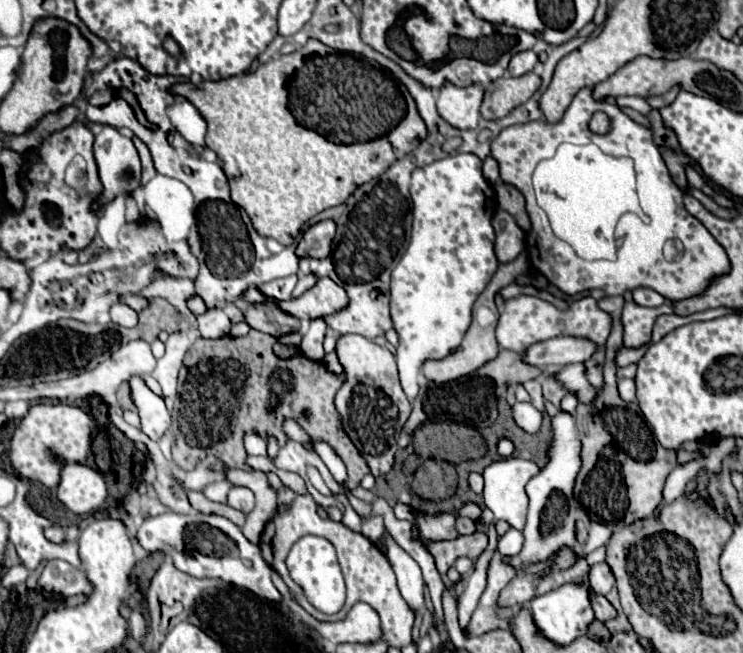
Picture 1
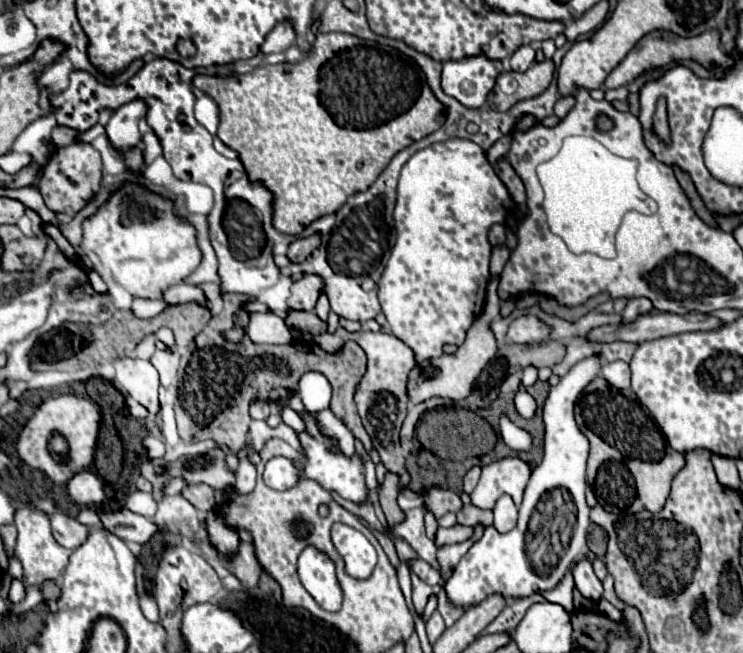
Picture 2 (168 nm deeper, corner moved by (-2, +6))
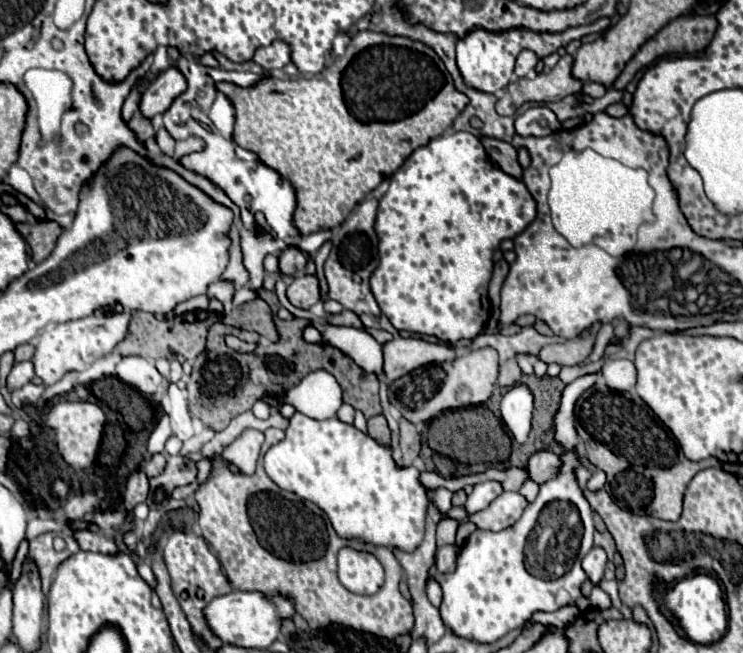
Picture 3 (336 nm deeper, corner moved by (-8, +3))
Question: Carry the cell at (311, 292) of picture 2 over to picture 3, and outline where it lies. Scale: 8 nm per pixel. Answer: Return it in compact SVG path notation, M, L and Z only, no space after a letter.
M299 276L287 286L287 298L293 306L309 310L315 306L321 296L319 296L319 282L315 276Z

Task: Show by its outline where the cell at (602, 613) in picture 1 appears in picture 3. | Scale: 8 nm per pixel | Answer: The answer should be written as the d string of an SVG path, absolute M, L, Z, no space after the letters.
M593 546L591 552L583 558L583 570L587 572L587 576L593 584L599 584L599 580L603 578L605 564L607 564L607 554L599 546Z

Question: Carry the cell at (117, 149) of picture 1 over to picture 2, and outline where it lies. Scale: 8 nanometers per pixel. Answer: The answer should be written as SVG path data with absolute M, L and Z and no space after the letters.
M137 99L137 101L121 105L113 113L113 117L109 119L105 127L111 147L119 147L119 151L125 151L125 149L133 149L139 145L141 133L137 125L145 117L145 111L147 111L145 103Z

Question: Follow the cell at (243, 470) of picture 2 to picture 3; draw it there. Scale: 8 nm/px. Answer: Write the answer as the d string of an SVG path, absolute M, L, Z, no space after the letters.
M249 428L223 450L223 458L227 462L235 464L241 472L253 474L261 444L263 444L263 432Z

